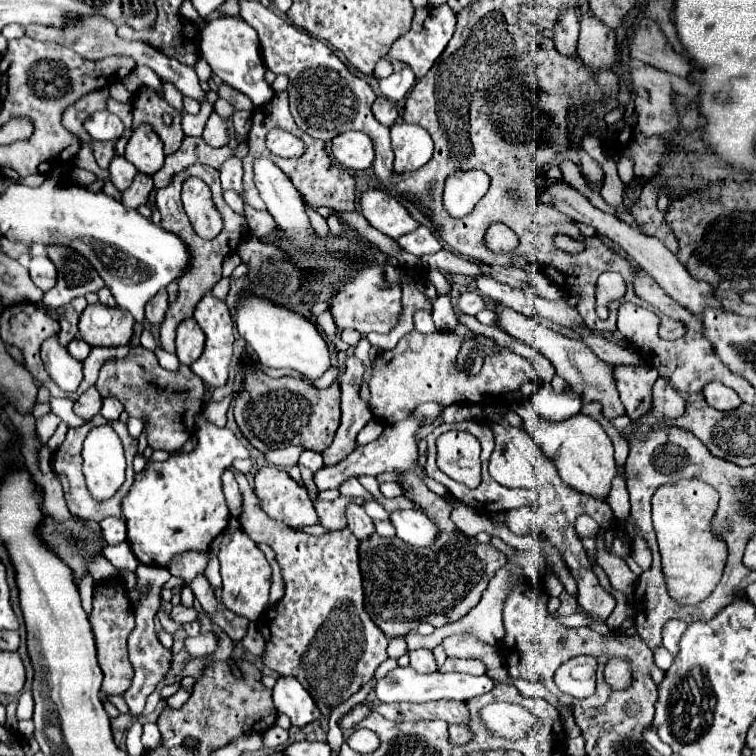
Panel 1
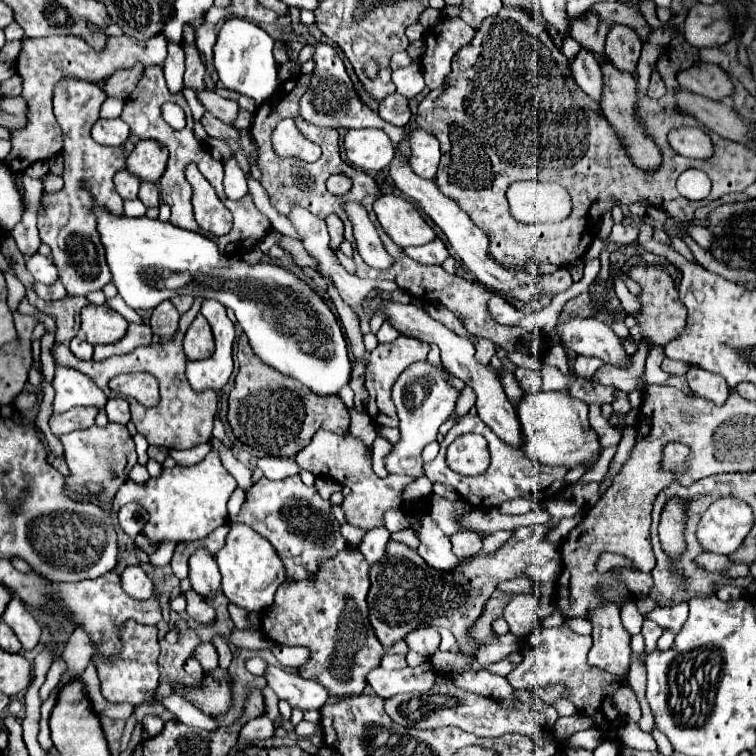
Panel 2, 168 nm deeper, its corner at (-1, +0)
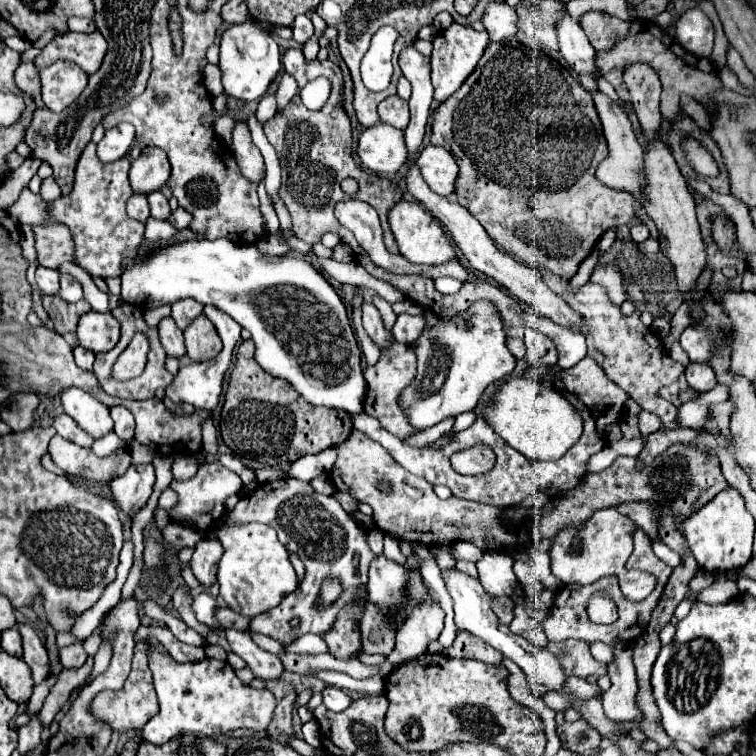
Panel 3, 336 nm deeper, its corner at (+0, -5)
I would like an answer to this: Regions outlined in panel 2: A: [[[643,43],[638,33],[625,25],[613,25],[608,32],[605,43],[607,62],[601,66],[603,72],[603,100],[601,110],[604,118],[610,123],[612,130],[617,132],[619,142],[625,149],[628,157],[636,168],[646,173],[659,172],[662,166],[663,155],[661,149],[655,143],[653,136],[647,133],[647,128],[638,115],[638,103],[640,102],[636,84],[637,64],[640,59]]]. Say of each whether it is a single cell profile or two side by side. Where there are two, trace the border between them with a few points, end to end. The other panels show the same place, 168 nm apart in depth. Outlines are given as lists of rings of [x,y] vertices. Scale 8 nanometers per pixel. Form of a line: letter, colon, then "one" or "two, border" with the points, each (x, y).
A: two, border (607, 62), (609, 61), (619, 70), (629, 72), (635, 76)

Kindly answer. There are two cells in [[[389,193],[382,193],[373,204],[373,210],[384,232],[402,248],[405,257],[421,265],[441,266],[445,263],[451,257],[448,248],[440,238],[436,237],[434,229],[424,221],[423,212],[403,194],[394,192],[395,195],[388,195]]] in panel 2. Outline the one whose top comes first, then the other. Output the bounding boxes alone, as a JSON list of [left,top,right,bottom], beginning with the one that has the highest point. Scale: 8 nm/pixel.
[[373,192,437,250],[403,238,451,266]]

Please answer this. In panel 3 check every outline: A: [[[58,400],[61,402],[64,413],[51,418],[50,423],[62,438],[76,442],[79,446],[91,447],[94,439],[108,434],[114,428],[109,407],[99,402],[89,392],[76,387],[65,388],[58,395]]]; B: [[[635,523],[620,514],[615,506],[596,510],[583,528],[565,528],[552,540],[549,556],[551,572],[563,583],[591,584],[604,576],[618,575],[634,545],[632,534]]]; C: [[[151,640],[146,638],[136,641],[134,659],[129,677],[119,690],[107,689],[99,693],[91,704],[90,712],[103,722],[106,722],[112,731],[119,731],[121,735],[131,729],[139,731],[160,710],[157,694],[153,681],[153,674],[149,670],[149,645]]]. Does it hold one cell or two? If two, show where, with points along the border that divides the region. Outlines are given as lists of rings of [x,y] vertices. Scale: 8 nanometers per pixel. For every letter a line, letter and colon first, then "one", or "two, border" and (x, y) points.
A: two, border (63, 413), (70, 416), (94, 438)
B: one
C: one

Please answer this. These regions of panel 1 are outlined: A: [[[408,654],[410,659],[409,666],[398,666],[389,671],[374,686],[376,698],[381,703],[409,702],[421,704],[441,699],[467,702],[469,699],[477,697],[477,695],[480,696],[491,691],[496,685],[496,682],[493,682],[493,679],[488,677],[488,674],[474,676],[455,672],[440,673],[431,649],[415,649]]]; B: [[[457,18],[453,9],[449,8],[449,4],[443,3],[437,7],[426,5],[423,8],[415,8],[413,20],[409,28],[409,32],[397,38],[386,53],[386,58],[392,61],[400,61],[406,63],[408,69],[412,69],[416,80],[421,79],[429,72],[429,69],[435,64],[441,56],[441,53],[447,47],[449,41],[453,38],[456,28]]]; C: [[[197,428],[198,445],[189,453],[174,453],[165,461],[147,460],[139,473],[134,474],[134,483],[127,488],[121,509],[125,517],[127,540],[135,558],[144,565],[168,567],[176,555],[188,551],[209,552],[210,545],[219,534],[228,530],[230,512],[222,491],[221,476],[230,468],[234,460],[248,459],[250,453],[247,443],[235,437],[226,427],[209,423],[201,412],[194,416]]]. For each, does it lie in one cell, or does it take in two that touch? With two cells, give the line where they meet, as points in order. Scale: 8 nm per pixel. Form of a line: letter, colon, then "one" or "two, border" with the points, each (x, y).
A: two, border (409, 666), (422, 673), (438, 669)
B: one
C: one

